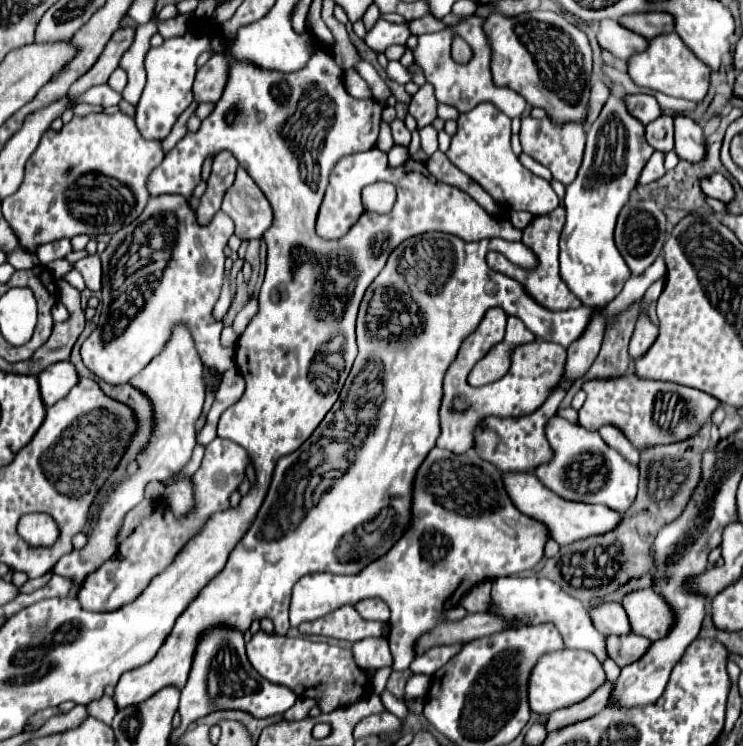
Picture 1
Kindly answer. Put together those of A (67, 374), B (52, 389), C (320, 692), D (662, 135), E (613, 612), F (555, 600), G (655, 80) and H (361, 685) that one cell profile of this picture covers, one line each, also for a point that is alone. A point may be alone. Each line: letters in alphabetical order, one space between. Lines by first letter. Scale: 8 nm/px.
A B
C H
D
E
F
G

